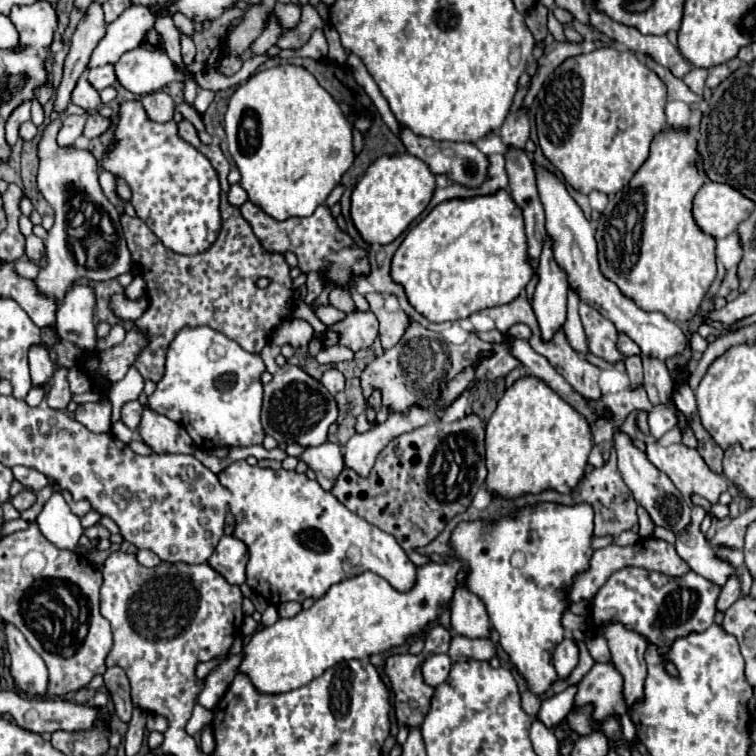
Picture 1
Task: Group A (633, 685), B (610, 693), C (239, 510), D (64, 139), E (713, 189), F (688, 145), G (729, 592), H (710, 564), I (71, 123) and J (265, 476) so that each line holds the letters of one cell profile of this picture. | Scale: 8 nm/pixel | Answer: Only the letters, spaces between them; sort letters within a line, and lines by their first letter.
A
B
C J
D I
E
F
G
H

